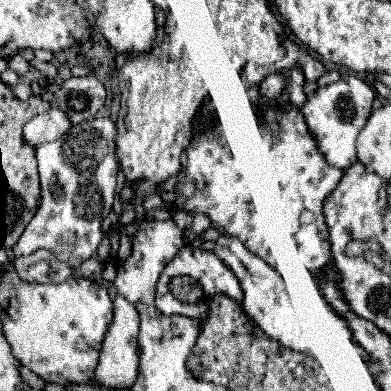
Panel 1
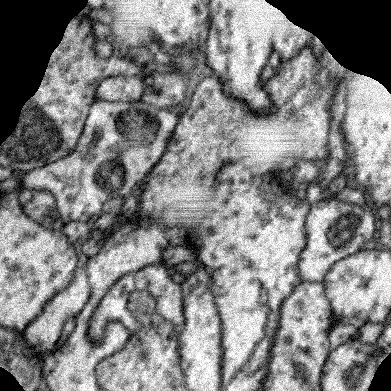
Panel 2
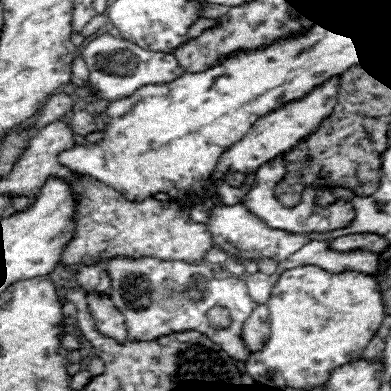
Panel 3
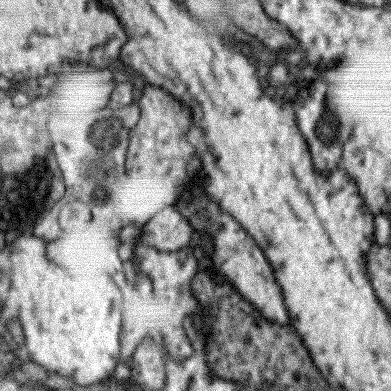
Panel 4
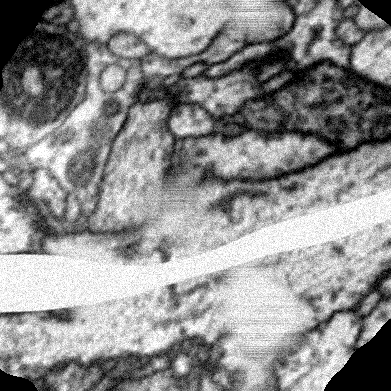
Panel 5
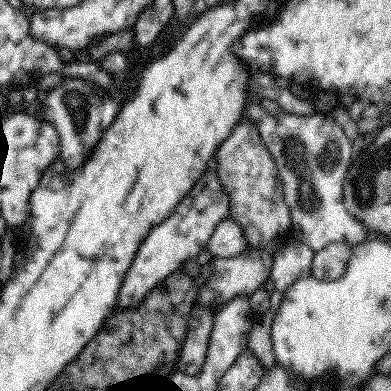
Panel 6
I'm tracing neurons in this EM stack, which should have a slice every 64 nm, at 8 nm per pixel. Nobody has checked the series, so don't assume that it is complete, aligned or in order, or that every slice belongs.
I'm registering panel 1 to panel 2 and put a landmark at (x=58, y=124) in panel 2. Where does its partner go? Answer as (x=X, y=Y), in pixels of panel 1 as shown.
(x=18, y=185)

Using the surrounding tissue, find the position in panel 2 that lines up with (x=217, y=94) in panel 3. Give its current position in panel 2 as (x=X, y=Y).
(x=262, y=299)

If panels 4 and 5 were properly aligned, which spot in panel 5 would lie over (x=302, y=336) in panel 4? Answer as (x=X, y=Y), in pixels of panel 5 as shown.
(x=365, y=149)

